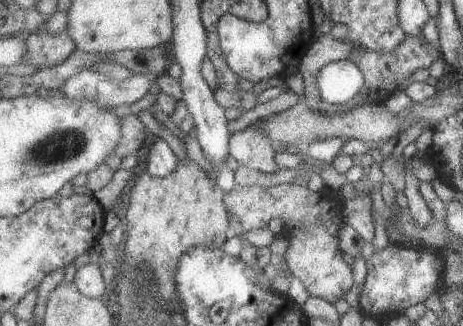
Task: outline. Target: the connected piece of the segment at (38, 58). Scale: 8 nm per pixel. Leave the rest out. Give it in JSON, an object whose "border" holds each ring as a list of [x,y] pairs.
{"border":[[[68,28],[60,35],[36,33],[27,39],[28,53],[25,63],[34,66],[36,71],[64,63],[76,49],[76,41],[68,35]]]}

